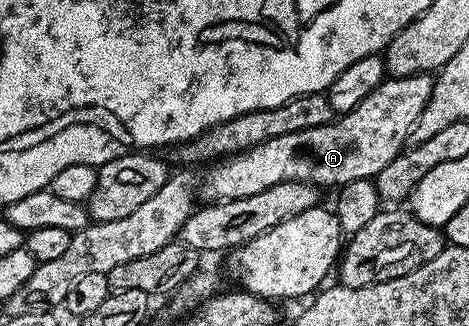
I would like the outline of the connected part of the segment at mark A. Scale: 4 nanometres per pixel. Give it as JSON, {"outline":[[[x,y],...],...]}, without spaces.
{"outline":[[[431,73],[385,79],[372,93],[365,95],[365,99],[361,99],[361,103],[357,103],[353,111],[336,116],[334,121],[321,127],[309,127],[309,131],[293,131],[293,135],[277,135],[277,139],[269,139],[257,147],[246,149],[244,153],[235,153],[232,157],[216,160],[198,182],[198,196],[204,202],[214,203],[245,199],[249,195],[257,195],[257,191],[277,187],[277,183],[282,181],[309,181],[316,187],[338,187],[345,183],[353,183],[353,179],[374,179],[403,152],[408,144],[411,129],[417,123],[421,111],[425,109],[425,103],[429,101],[434,86],[435,77]]]}

